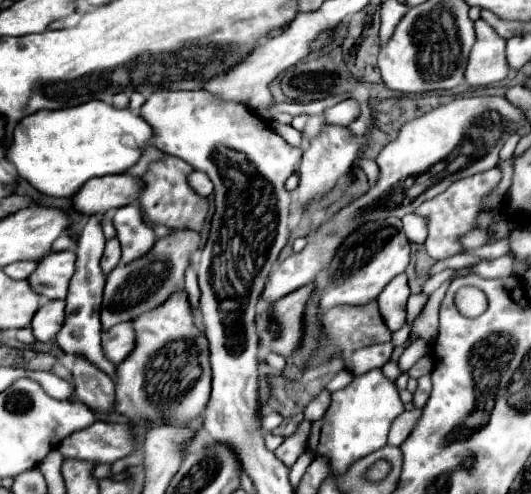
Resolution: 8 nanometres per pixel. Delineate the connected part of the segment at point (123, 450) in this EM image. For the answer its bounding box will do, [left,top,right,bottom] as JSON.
[59,421,135,463]

